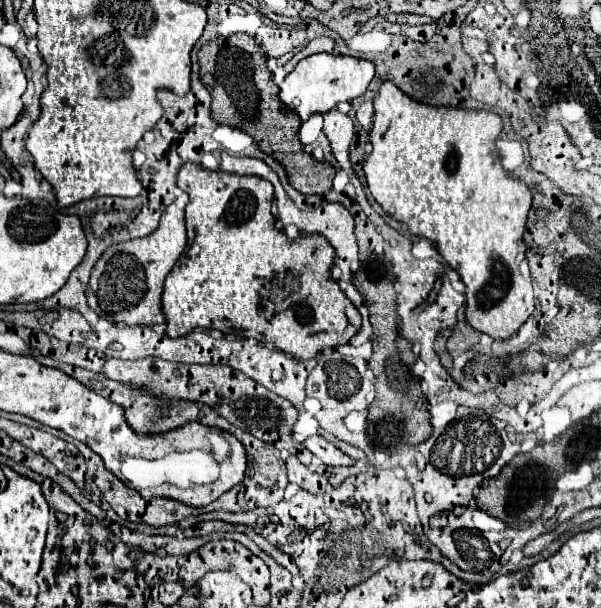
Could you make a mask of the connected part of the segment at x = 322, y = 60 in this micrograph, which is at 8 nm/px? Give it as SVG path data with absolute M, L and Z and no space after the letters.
M320 53L310 55L302 59L294 71L282 81L280 85L280 101L288 107L292 107L292 101L298 99L300 105L294 109L302 121L308 121L316 113L328 113L334 109L340 101L352 101L360 97L366 87L370 85L374 77L374 63L362 61L356 57L344 57L344 55L332 55L332 53Z

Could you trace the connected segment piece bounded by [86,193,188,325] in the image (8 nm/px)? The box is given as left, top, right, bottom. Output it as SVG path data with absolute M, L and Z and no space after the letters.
M180 193L172 205L168 205L160 217L158 229L144 237L132 239L108 247L92 269L90 283L86 287L88 307L100 317L112 323L124 325L158 325L164 323L162 313L162 289L164 279L172 271L174 263L180 259L186 247L186 227L184 227L184 207L188 195Z

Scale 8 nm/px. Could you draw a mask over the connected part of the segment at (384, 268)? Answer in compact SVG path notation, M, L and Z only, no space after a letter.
M372 255L360 263L360 269L352 279L358 293L364 297L364 303L370 311L370 323L374 329L372 347L374 355L368 363L372 373L376 375L376 399L368 409L368 441L374 449L396 453L404 445L418 445L426 441L432 433L428 403L420 391L420 381L412 373L412 365L416 355L412 353L412 343L400 339L400 317L396 313L396 291L394 291L394 273L392 263L384 257Z

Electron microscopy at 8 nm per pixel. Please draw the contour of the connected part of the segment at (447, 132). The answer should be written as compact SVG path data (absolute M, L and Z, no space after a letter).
M386 81L380 87L378 99L374 101L374 125L370 131L370 143L372 143L372 151L368 153L368 157L364 159L364 175L366 175L366 183L368 189L372 193L372 197L376 199L376 203L396 221L404 223L408 227L408 231L412 235L424 237L428 241L432 241L440 253L440 257L450 265L450 269L454 269L460 279L466 285L466 321L480 333L490 335L492 339L508 339L512 337L524 323L526 319L534 313L534 289L532 289L532 279L530 279L530 271L528 271L528 259L526 259L526 245L522 241L522 233L524 233L524 225L526 225L526 215L530 211L530 203L532 203L532 195L530 189L518 181L506 175L504 167L500 165L500 155L494 147L494 141L498 139L502 131L502 119L492 113L492 111L476 111L476 109L454 109L454 107L430 107L430 105L422 105L412 101L408 95L404 95L394 83Z

